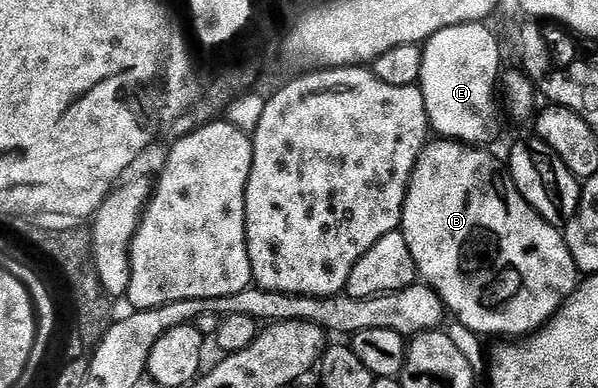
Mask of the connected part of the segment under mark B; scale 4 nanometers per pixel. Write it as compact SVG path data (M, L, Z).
M431 139L423 149L423 154L417 159L415 170L411 172L411 182L407 188L407 198L403 208L403 224L401 232L405 243L409 243L409 251L413 251L413 263L416 274L421 278L422 284L429 285L437 291L437 295L443 300L446 312L451 313L467 329L475 333L501 333L505 339L517 339L522 335L529 335L536 329L546 324L552 316L570 297L576 287L579 286L581 274L575 266L573 255L567 246L566 236L556 226L544 219L529 202L517 191L510 172L491 153L486 153L486 148L476 147L461 141L450 139Z

